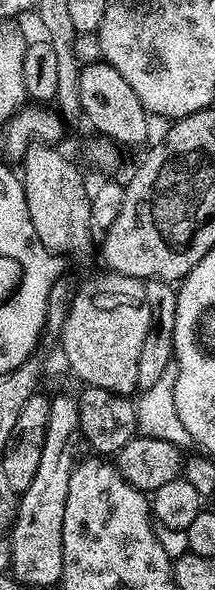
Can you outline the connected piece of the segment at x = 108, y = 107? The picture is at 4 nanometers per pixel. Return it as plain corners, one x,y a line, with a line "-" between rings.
98,62
86,64
79,74
79,102
81,103
81,115
94,128
94,133
110,139
118,146
133,148
141,144
149,136
150,113
145,111
143,102
139,102
139,94
127,86
127,81
119,70
115,70
111,64

